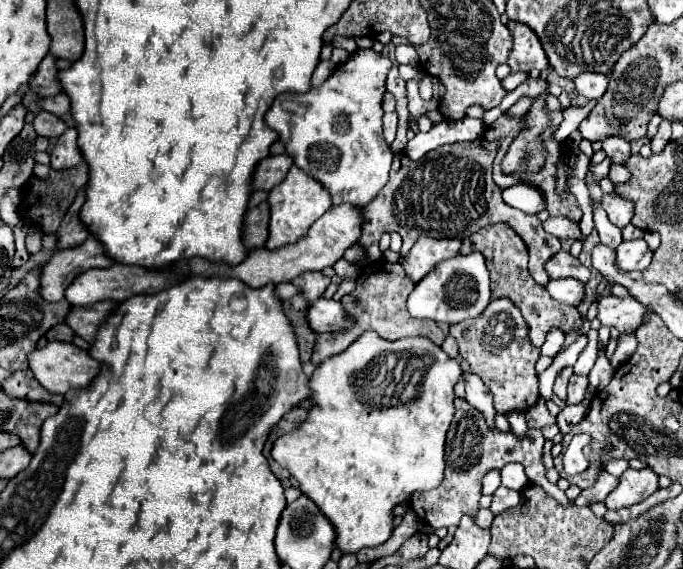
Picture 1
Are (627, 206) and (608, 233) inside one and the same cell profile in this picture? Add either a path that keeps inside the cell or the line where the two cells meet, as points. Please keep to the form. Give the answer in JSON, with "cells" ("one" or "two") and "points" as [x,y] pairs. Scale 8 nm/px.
{"cells":"two","points":[[602,205],[602,208],[605,209],[605,211],[607,212],[608,220],[613,225],[616,225],[620,230],[622,230]]}

